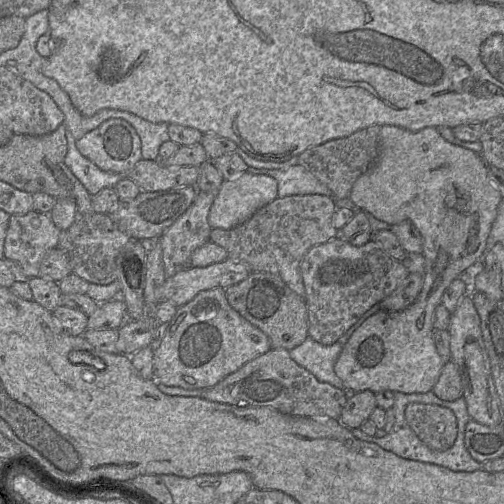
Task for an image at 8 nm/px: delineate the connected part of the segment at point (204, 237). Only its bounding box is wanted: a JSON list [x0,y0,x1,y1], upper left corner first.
[158,191,216,278]

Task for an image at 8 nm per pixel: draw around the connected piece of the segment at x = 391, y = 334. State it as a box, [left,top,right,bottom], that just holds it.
[335,125,503,393]

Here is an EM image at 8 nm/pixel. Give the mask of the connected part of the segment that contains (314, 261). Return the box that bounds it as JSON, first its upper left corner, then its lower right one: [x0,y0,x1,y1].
[301,237,410,345]

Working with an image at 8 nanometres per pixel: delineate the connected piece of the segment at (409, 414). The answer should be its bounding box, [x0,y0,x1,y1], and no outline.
[405,403,457,451]

